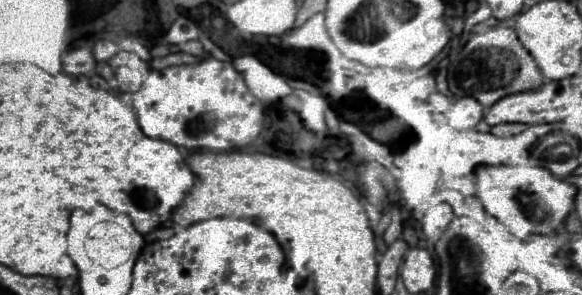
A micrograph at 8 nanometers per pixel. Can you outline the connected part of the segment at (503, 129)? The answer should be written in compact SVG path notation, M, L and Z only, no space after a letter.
M499 124L499 126L491 126L489 132L493 136L513 136L513 134L523 132L523 128L527 128L527 126L525 124Z

